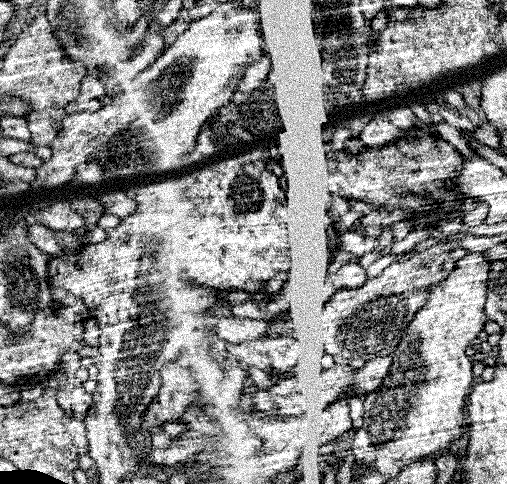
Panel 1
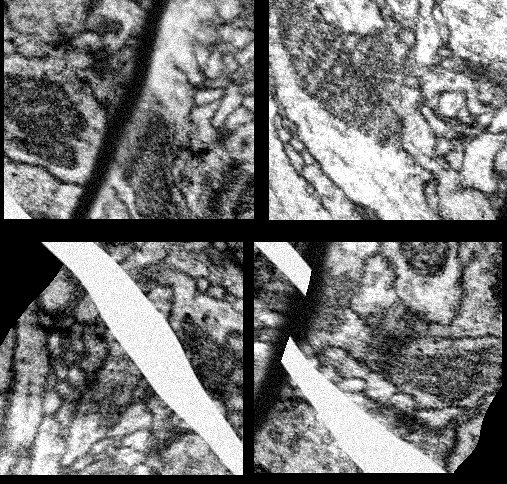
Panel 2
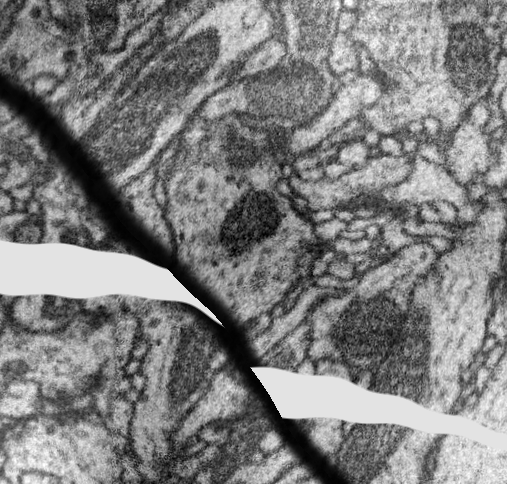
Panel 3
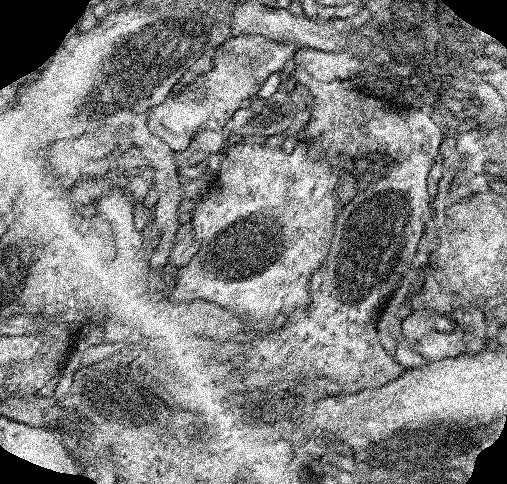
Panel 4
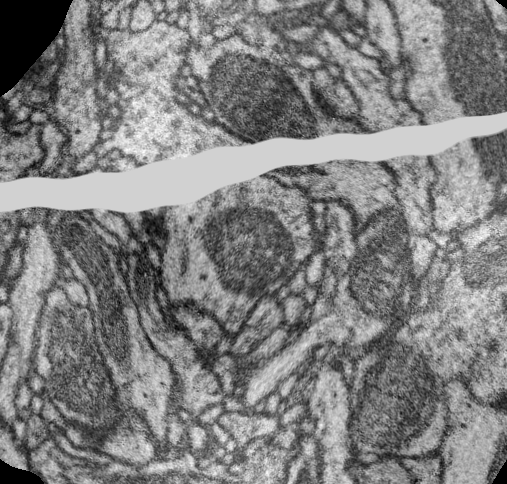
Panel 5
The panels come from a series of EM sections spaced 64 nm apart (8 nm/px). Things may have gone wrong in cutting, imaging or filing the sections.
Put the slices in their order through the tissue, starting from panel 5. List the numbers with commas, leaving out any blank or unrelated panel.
5, 4, 2, 3, 1

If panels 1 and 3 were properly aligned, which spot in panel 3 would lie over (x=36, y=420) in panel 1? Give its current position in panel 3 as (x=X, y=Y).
(x=81, y=432)

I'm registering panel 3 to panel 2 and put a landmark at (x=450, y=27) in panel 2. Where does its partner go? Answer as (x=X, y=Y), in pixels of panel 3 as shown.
(x=289, y=292)

